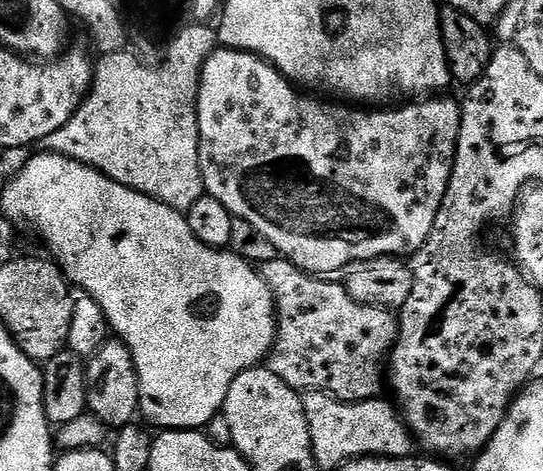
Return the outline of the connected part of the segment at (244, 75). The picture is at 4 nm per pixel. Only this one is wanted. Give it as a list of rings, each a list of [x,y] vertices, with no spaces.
[[[230,47],[216,49],[204,65],[202,80],[198,86],[200,173],[205,194],[216,197],[216,201],[227,207],[234,214],[234,218],[256,225],[256,229],[260,229],[260,233],[264,233],[264,237],[268,237],[268,241],[276,245],[279,256],[289,259],[300,270],[309,271],[312,275],[330,277],[335,274],[333,271],[345,272],[351,263],[385,255],[409,256],[419,251],[432,233],[436,213],[444,201],[444,193],[448,189],[448,181],[454,168],[456,145],[462,124],[462,109],[457,98],[455,100],[442,98],[446,97],[426,97],[421,101],[410,101],[405,105],[395,106],[393,109],[355,109],[350,105],[323,101],[321,98],[303,93],[259,55],[247,51],[234,51]]]

